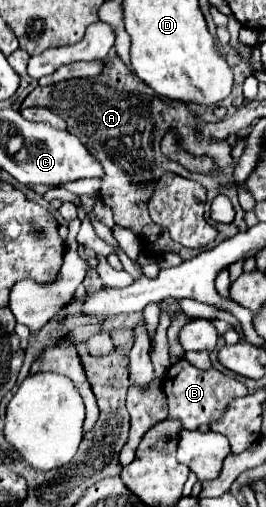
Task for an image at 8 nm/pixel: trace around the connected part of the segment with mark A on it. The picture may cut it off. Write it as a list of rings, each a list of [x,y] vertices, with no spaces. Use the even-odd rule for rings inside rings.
[[[116,56],[108,60],[108,72],[102,72],[102,76],[64,80],[52,86],[36,86],[26,96],[20,110],[32,106],[44,106],[60,114],[66,120],[68,130],[74,132],[86,144],[86,148],[90,148],[90,152],[98,156],[98,160],[102,160],[106,176],[102,178],[100,198],[112,208],[114,222],[118,226],[130,228],[144,242],[148,254],[158,256],[162,252],[174,250],[182,254],[184,260],[190,260],[200,250],[182,248],[182,244],[174,242],[162,226],[150,220],[146,208],[150,188],[154,186],[154,180],[158,180],[162,172],[170,170],[180,176],[190,176],[190,170],[182,168],[176,162],[170,162],[168,158],[162,158],[160,138],[170,126],[174,126],[180,132],[182,140],[184,138],[188,140],[190,154],[214,156],[216,164],[226,172],[230,172],[230,146],[228,140],[204,140],[198,130],[202,120],[190,112],[188,104],[170,98],[166,98],[166,104],[152,104],[154,98],[158,98],[156,92],[150,90],[146,84],[142,84],[142,80],[138,80],[138,76],[134,76],[134,72],[130,72],[124,66],[124,62]]]

